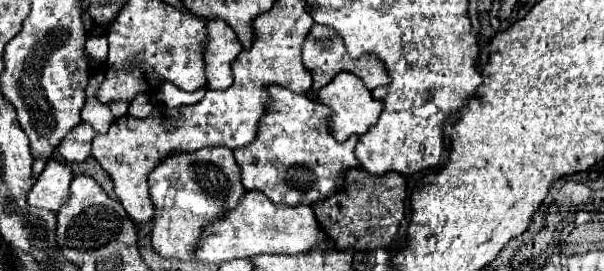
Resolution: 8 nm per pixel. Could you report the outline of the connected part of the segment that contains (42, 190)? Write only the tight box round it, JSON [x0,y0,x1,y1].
[28,160,72,212]

